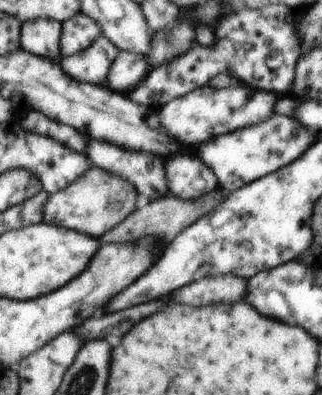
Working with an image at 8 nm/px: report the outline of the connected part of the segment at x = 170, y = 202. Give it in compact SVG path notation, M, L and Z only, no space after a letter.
M220 190L216 192L208 192L208 196L200 196L200 200L180 200L176 196L164 196L164 200L158 202L150 202L144 204L140 208L140 212L132 212L122 223L116 227L106 231L98 237L100 244L114 242L134 242L140 236L166 236L166 242L170 242L182 228L190 226L192 222L196 222L200 216L208 214L212 208L216 208L220 202L224 200L224 196L220 194Z

